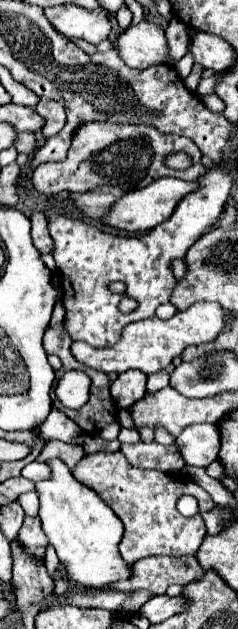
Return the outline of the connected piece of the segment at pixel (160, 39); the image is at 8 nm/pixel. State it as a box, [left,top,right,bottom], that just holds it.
[115,20,169,68]

